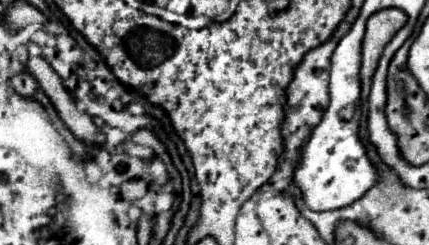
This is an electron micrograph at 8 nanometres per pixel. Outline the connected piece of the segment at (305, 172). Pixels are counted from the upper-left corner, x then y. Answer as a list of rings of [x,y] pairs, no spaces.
[[[360,38],[360,48],[336,48],[336,66],[330,68],[330,106],[310,140],[302,146],[302,160],[294,172],[294,182],[300,186],[306,206],[316,212],[350,206],[380,182],[380,174],[358,138],[362,40]]]

